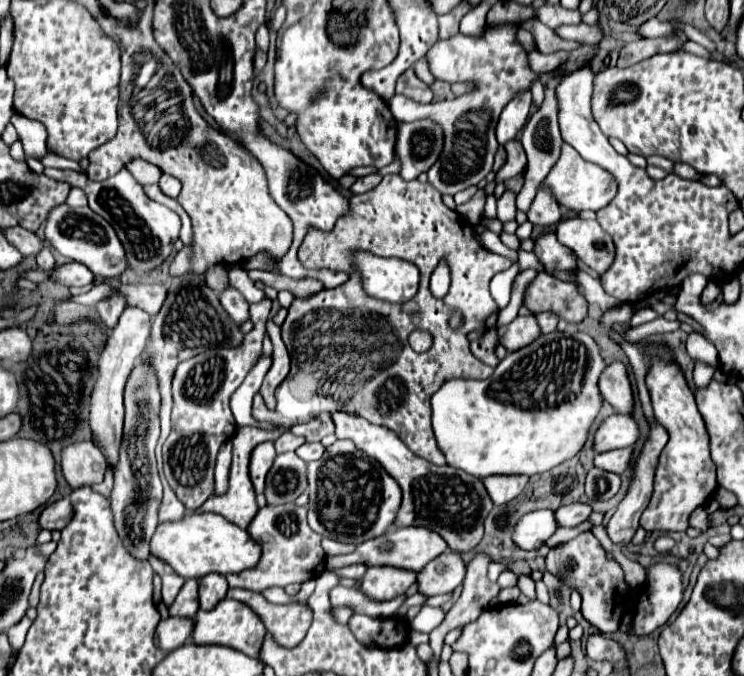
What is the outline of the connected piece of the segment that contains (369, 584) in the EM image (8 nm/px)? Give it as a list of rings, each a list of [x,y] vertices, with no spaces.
[[[370,566],[362,578],[362,592],[372,600],[392,600],[404,594],[416,582],[412,570],[392,566]]]

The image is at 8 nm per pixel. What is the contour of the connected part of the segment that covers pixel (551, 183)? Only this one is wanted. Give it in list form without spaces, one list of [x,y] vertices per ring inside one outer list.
[[[568,144],[562,146],[562,154],[560,154],[558,162],[552,166],[548,176],[538,186],[538,190],[542,190],[542,188],[548,188],[554,194],[556,202],[560,206],[566,206],[572,212],[600,210],[616,196],[616,180],[612,178],[612,174],[606,174],[606,170],[602,170],[600,166],[582,160],[580,154]]]

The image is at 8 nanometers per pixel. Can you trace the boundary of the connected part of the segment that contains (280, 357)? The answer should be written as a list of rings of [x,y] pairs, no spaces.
[[[268,320],[266,328],[268,328],[268,336],[270,336],[270,340],[272,340],[272,348],[274,348],[274,350],[272,350],[272,366],[270,366],[264,382],[262,382],[260,394],[262,394],[264,402],[266,402],[266,406],[268,406],[268,408],[274,408],[274,404],[276,404],[276,400],[274,400],[274,390],[276,390],[276,388],[282,384],[282,380],[288,376],[290,356],[288,356],[288,350],[286,350],[286,346],[284,346],[282,338],[280,338],[280,328],[278,328],[272,320]]]

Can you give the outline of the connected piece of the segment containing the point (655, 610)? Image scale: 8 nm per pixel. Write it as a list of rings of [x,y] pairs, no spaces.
[[[656,564],[648,570],[648,584],[634,614],[632,634],[646,636],[664,626],[682,602],[682,582],[676,566]]]

